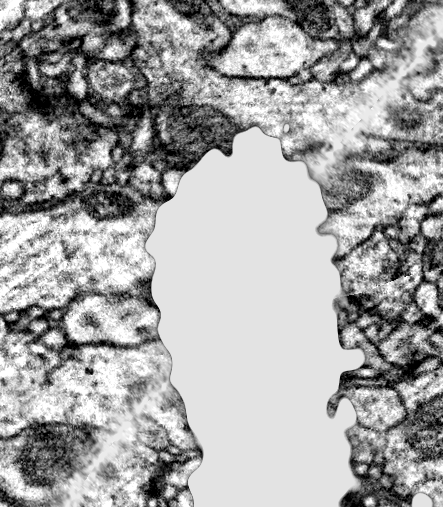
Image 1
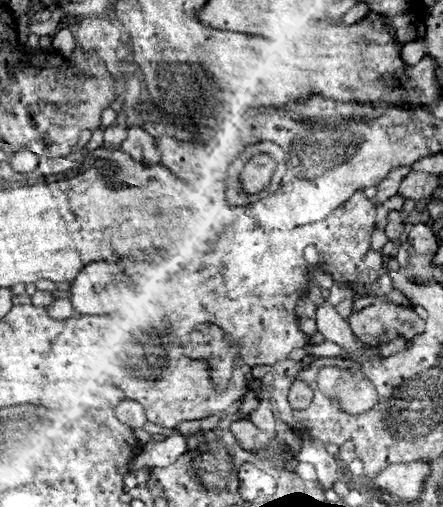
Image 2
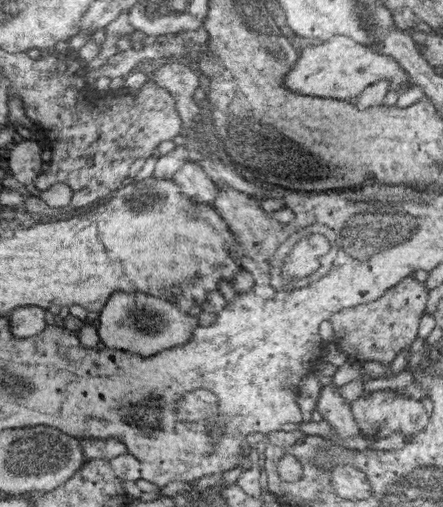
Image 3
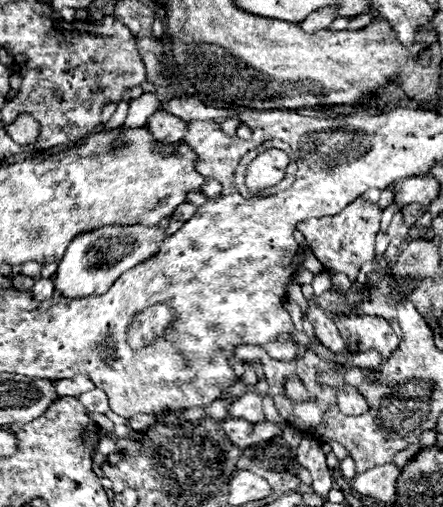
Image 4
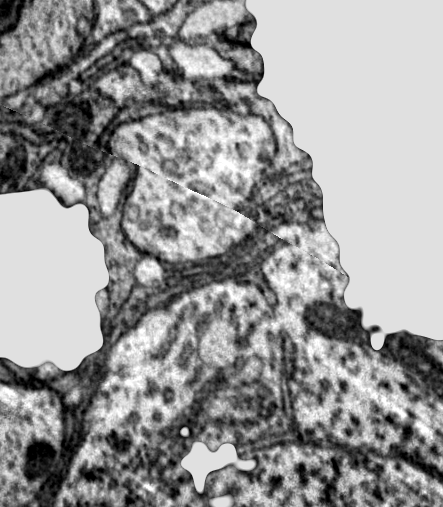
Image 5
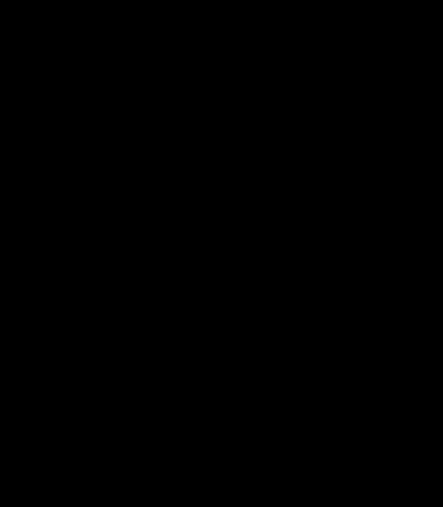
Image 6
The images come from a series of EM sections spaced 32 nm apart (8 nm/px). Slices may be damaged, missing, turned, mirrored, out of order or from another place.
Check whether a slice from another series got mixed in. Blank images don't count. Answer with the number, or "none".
5

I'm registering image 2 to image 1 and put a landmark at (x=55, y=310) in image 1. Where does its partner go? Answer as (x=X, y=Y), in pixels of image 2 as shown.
(x=61, y=282)

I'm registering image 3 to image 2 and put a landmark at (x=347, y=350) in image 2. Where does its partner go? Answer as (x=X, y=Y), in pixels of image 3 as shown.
(x=344, y=432)

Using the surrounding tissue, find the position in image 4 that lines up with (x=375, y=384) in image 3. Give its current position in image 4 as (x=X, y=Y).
(x=346, y=296)

